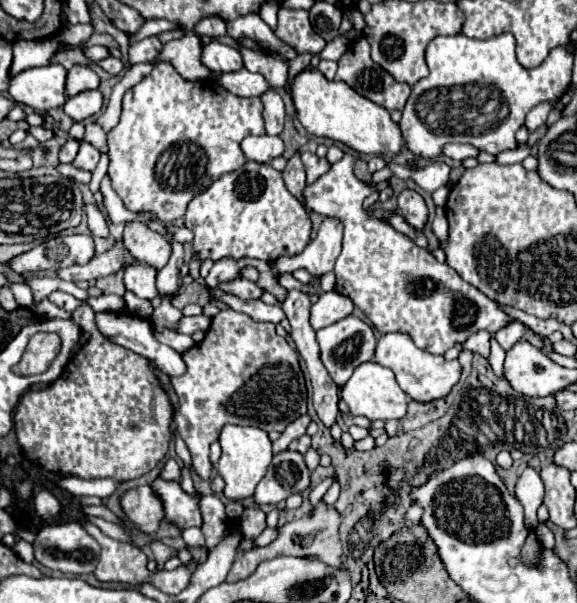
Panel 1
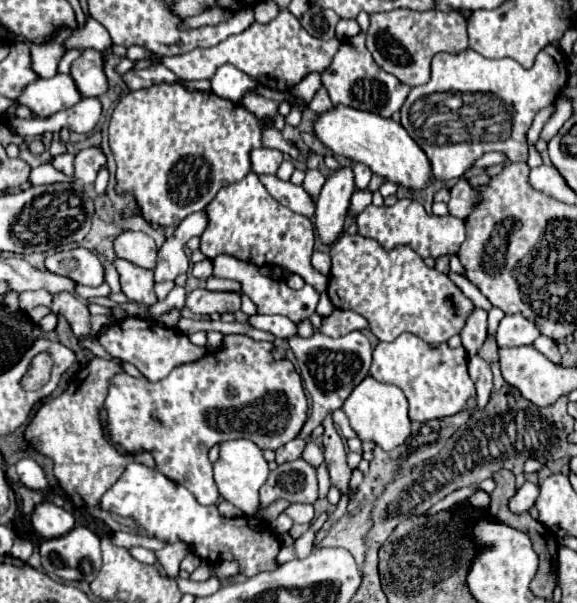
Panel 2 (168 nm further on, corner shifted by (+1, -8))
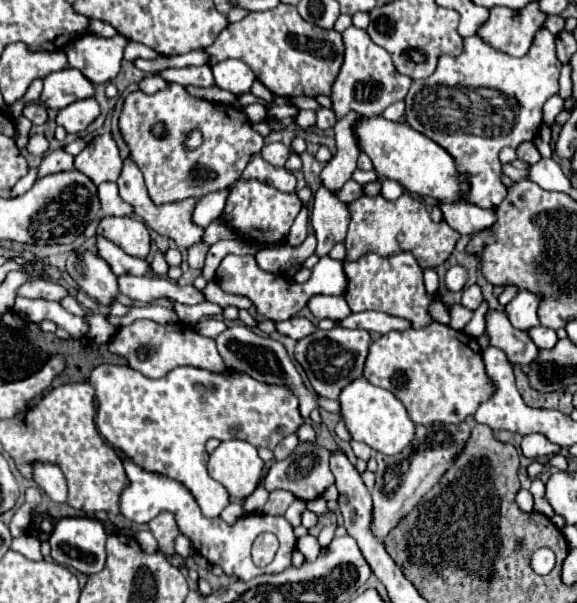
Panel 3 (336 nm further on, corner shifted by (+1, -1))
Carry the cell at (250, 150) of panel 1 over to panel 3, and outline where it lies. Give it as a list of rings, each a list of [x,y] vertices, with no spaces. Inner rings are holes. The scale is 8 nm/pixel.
[[[271,143],[271,145],[265,145],[261,149],[261,157],[271,163],[273,167],[283,167],[285,161],[289,159],[289,147],[283,145],[283,143]]]

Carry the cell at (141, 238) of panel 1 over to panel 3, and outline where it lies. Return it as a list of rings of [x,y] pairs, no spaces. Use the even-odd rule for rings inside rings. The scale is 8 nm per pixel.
[[[103,217],[97,225],[97,235],[113,241],[133,257],[147,257],[151,247],[145,223],[133,217]]]

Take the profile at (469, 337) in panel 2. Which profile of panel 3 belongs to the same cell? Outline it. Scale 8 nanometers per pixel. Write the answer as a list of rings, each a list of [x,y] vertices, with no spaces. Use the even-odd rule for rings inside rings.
[[[475,283],[467,289],[463,289],[463,299],[461,299],[461,305],[469,307],[469,309],[477,309],[483,301],[483,295],[481,295],[481,287]]]

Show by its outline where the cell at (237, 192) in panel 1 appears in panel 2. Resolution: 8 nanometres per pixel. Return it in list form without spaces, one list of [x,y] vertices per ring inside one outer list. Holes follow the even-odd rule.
[[[249,172],[243,180],[221,188],[217,196],[207,204],[205,214],[209,224],[201,234],[201,252],[209,260],[215,260],[221,254],[229,254],[237,260],[251,262],[255,266],[283,266],[299,274],[317,292],[327,290],[327,276],[317,272],[311,264],[315,242],[311,220],[279,204],[267,192],[255,172]]]

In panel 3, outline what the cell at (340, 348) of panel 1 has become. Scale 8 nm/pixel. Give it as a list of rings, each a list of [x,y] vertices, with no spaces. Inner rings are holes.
[[[335,327],[331,331],[317,329],[309,337],[297,341],[295,359],[301,363],[313,389],[319,395],[337,399],[345,385],[349,385],[351,381],[363,375],[363,365],[367,359],[369,345],[371,345],[371,337],[365,329],[345,329],[345,327]]]

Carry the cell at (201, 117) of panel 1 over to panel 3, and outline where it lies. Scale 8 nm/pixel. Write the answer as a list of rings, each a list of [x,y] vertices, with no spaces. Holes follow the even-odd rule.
[[[171,83],[167,89],[153,95],[143,91],[131,93],[125,99],[119,127],[131,159],[145,175],[149,197],[157,205],[183,201],[187,197],[201,199],[211,191],[231,187],[241,177],[251,153],[259,153],[263,147],[263,137],[253,131],[243,111],[231,105],[193,97],[177,83]],[[155,121],[163,121],[167,127],[163,139],[151,133],[151,125],[155,125]],[[191,129],[199,129],[203,133],[203,143],[195,151],[185,151],[183,141]]]

